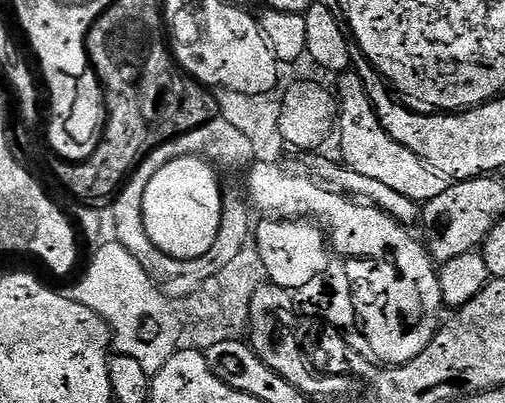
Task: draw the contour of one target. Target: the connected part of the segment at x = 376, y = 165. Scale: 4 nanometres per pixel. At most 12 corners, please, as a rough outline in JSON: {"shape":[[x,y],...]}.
{"shape":[[340,73],[341,159],[418,202],[451,177],[387,134],[359,74]]}

